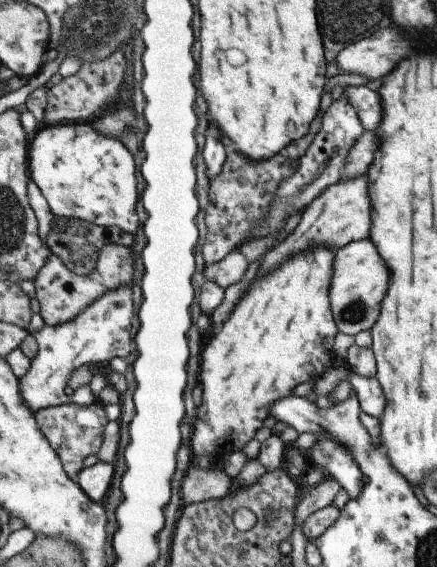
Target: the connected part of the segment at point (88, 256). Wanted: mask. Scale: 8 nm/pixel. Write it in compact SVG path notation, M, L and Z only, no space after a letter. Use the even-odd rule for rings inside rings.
M62 218L57 220L54 228L47 232L44 239L44 244L50 249L51 254L55 254L69 271L81 275L87 275L94 270L99 250L108 243L119 243L123 247L131 247L133 237L115 229L115 226L101 227L80 219Z

